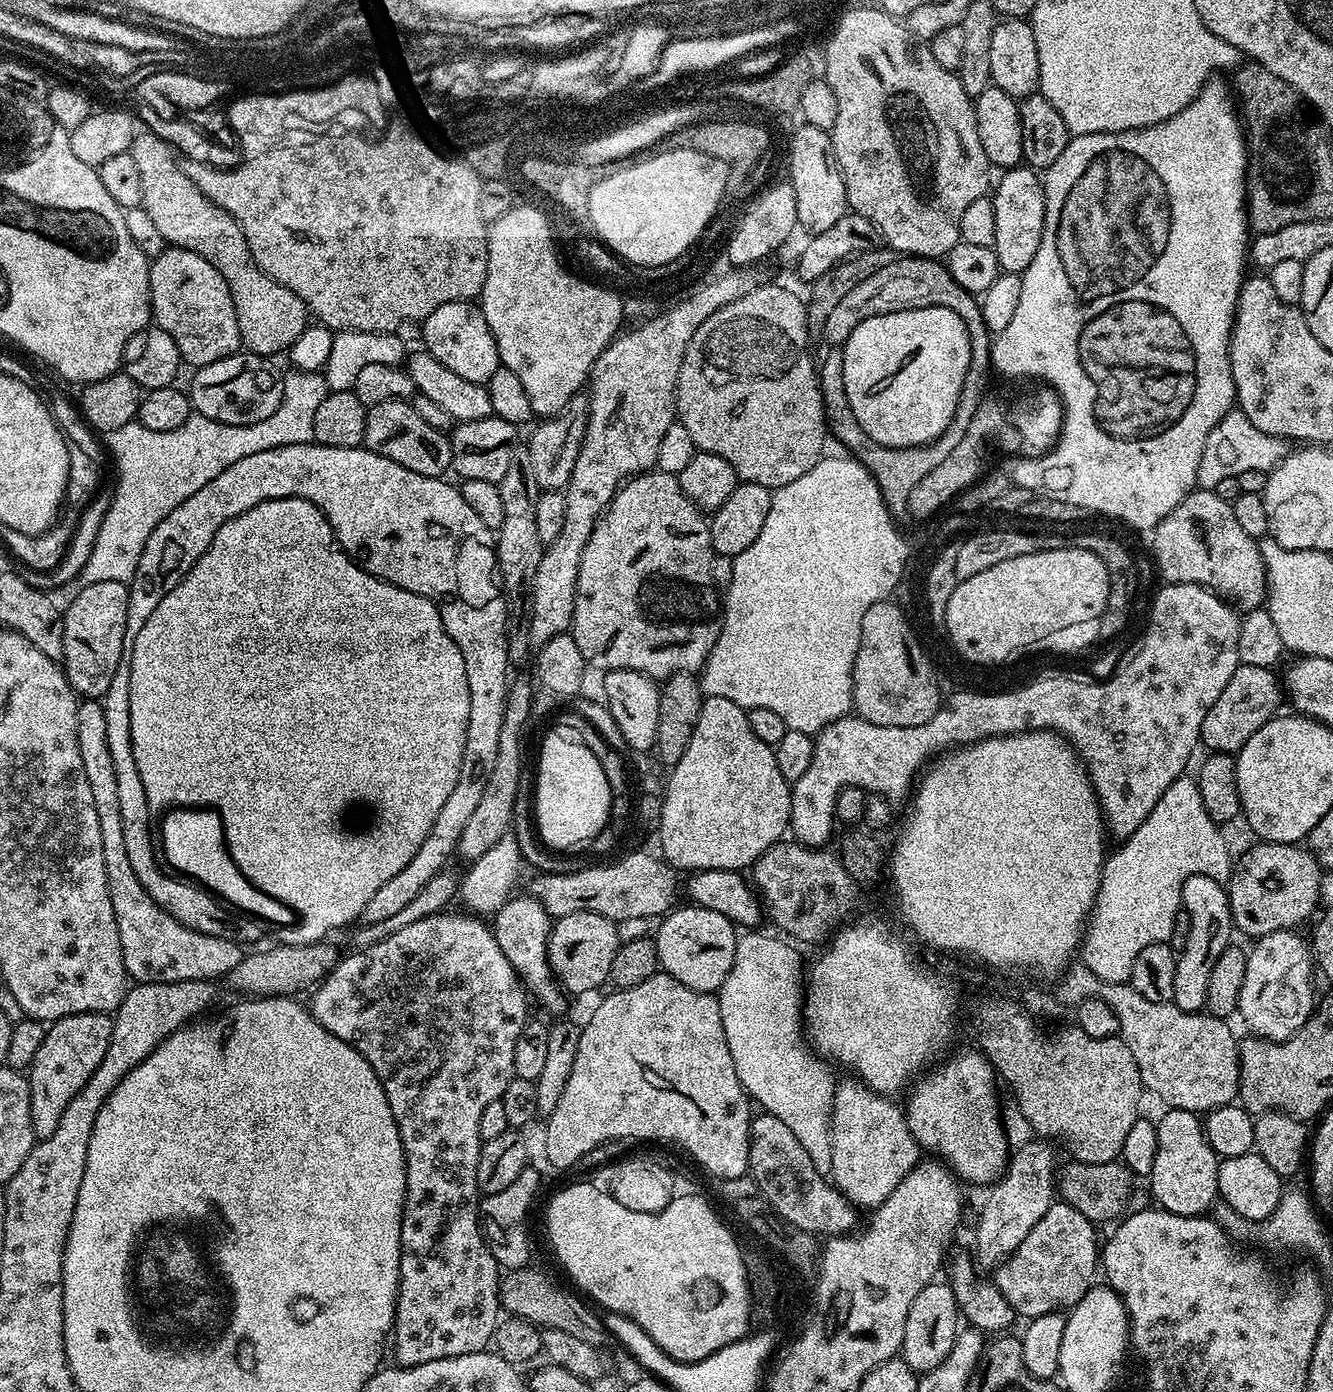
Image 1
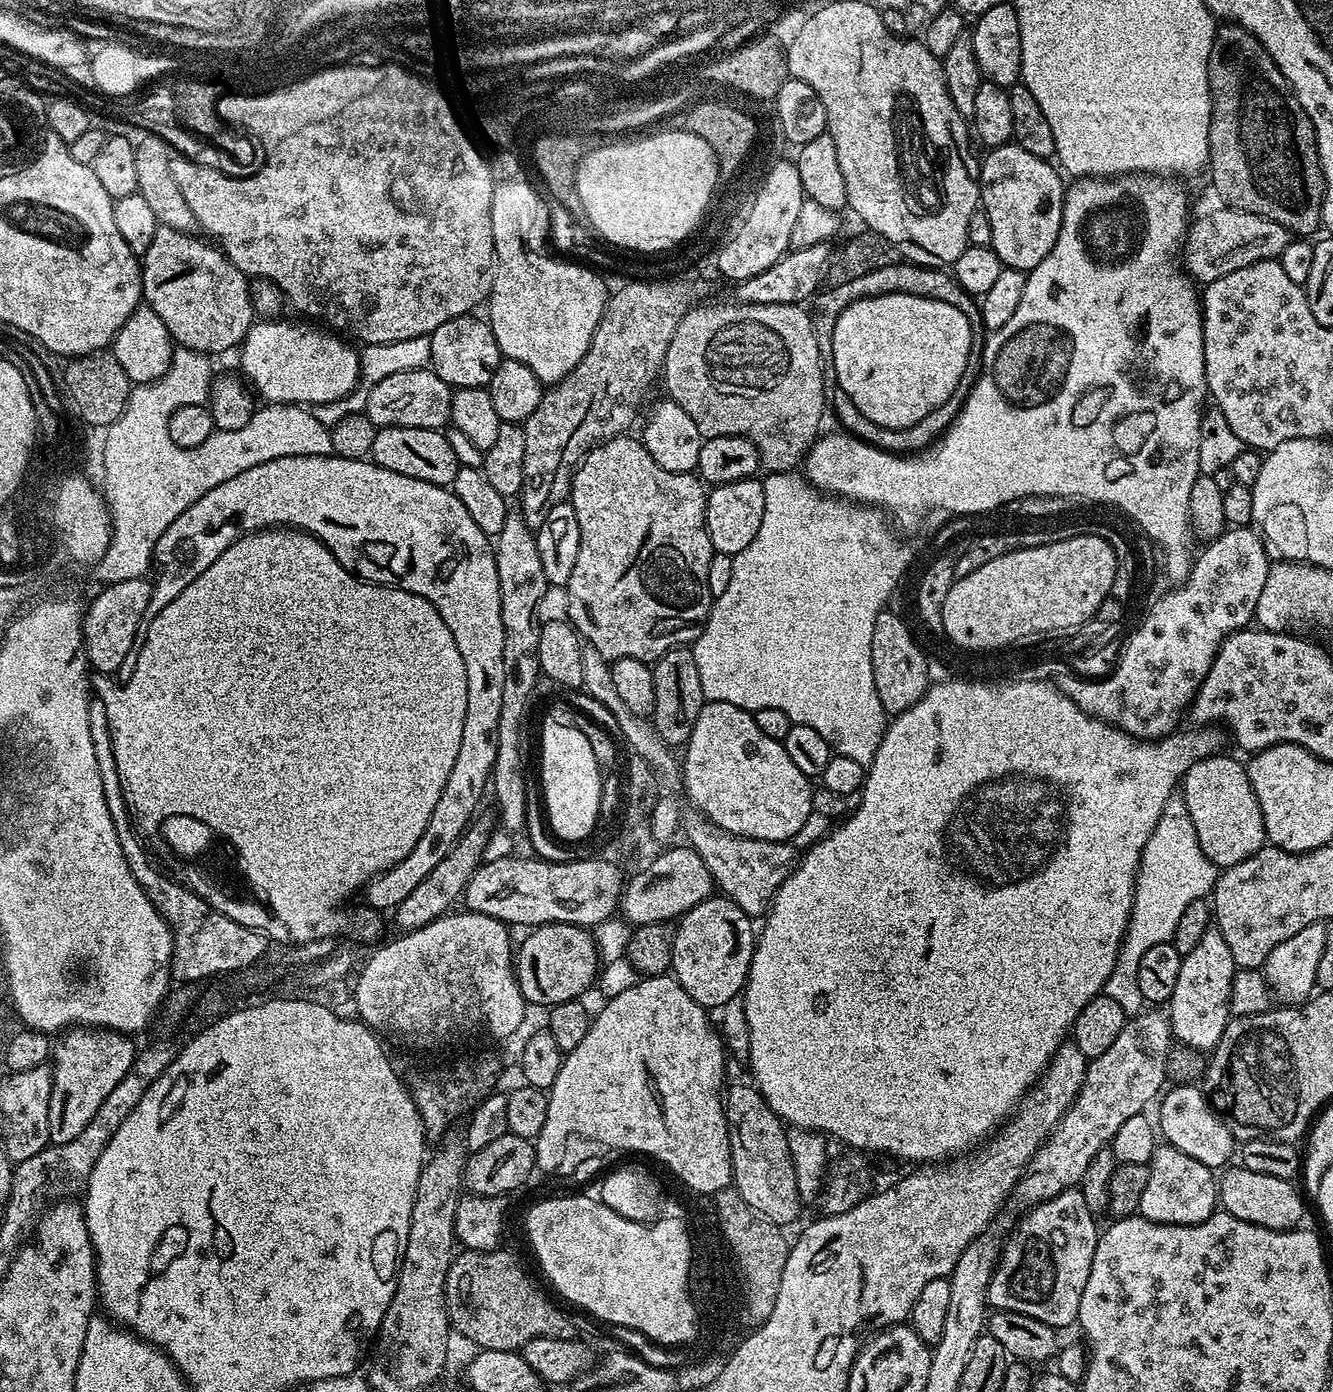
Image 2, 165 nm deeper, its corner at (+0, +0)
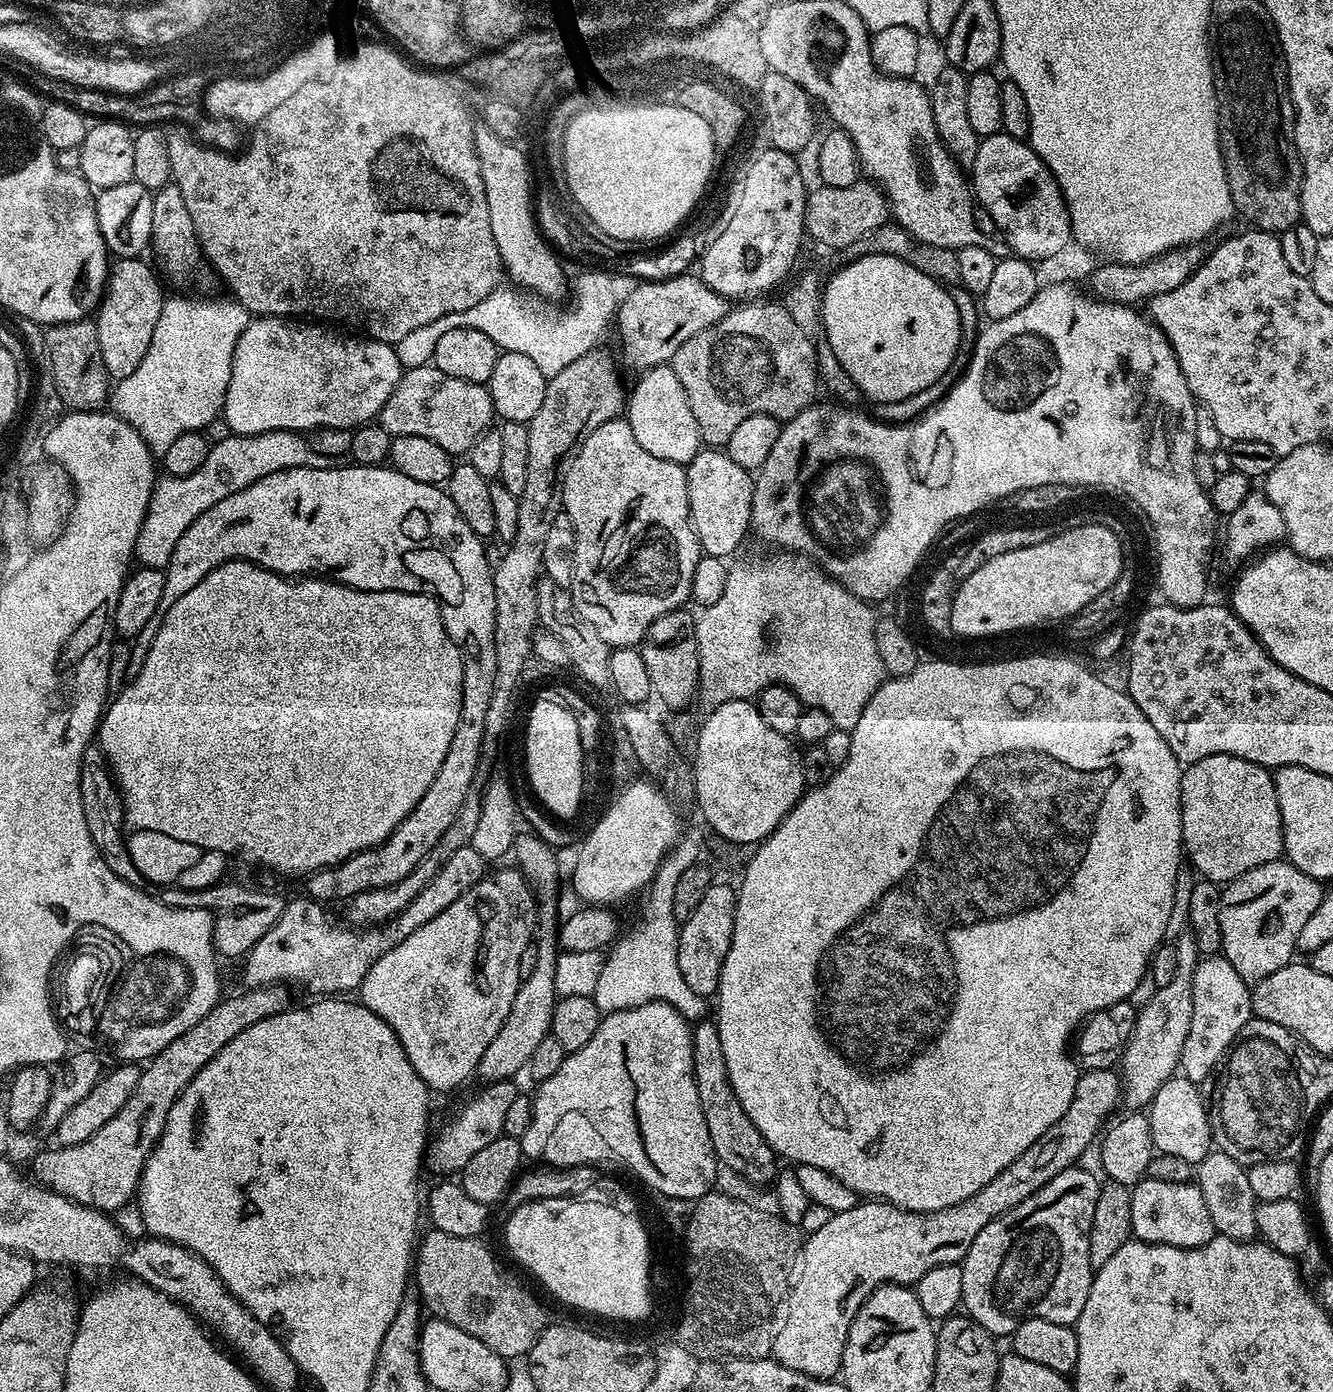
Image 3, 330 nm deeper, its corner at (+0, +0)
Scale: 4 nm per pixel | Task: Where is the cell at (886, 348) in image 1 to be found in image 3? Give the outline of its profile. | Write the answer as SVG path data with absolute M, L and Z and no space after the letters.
M870 253L866 256L856 259L849 259L845 268L840 268L832 277L827 278L822 288L823 304L820 307L822 317L822 335L829 339L829 346L832 348L831 355L840 363L839 371L845 377L852 381L855 391L861 397L869 396L872 402L876 404L885 404L886 402L902 402L902 398L910 398L910 394L918 394L938 378L942 378L951 364L954 362L960 346L960 318L958 308L955 306L951 291L944 284L922 274L921 270L916 270L910 262L903 261L902 258L892 257L890 254Z

